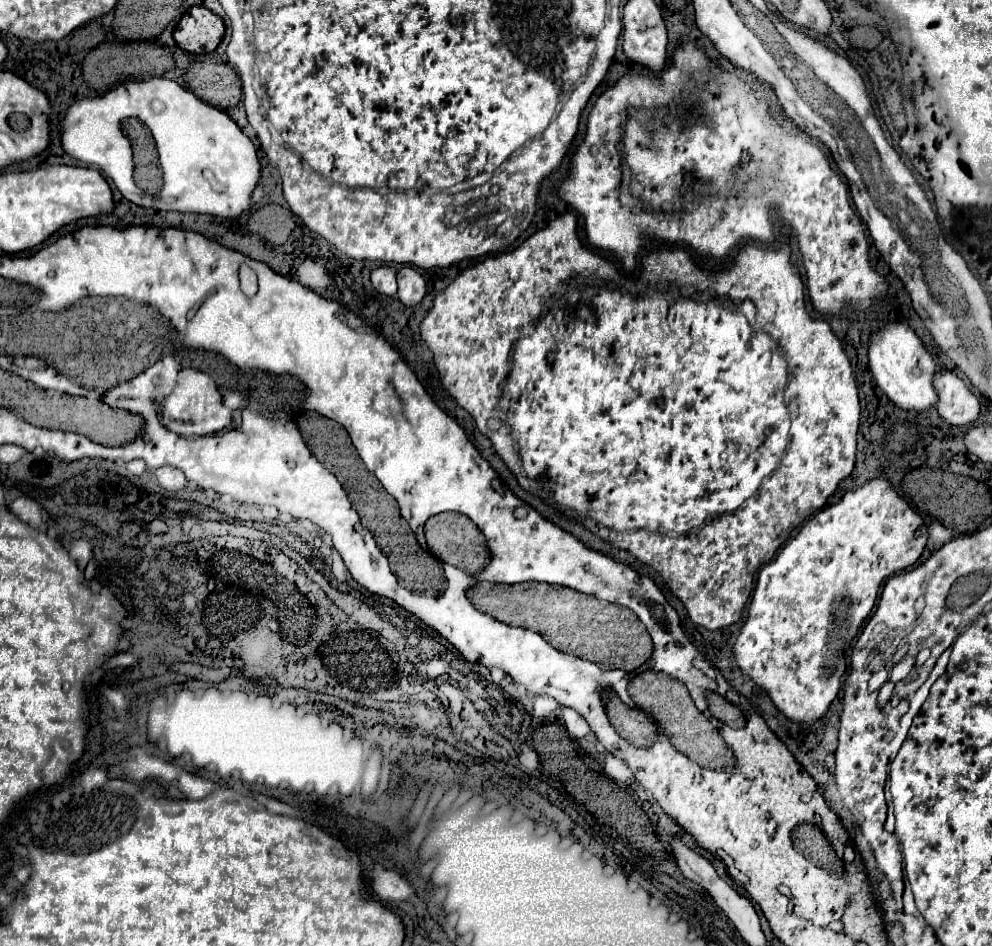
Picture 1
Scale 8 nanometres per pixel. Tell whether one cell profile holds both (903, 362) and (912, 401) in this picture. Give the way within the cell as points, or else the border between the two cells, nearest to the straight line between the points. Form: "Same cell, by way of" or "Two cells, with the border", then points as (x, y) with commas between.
Same cell, by way of (904, 382)

